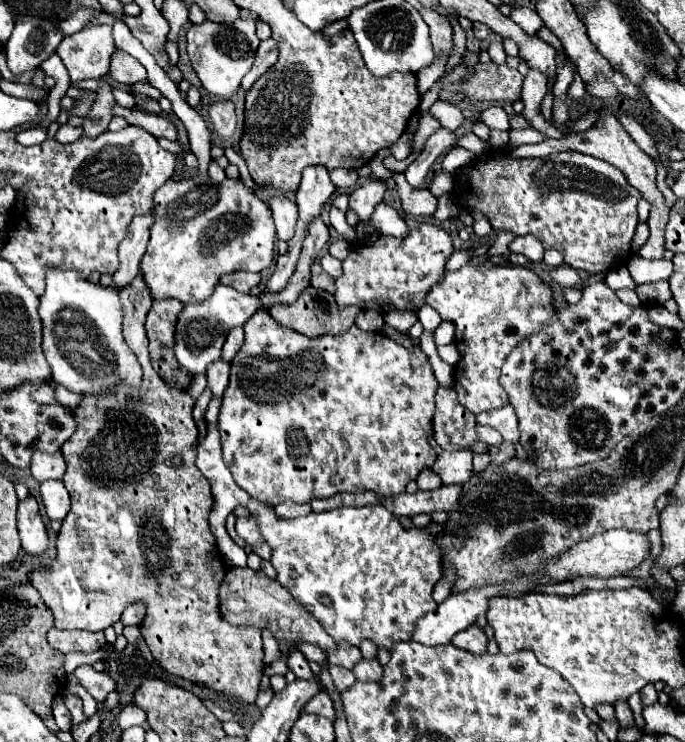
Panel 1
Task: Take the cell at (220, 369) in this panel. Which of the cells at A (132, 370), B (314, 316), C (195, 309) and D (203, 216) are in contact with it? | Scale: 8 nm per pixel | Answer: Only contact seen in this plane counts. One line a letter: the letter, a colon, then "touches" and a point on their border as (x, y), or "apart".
A: apart
B: apart
C: touches (210, 364)
D: apart

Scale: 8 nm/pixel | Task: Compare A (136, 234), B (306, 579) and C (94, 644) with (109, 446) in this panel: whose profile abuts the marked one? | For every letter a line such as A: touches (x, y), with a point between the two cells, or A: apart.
A: touches (129, 283)
B: touches (212, 501)
C: touches (77, 629)

